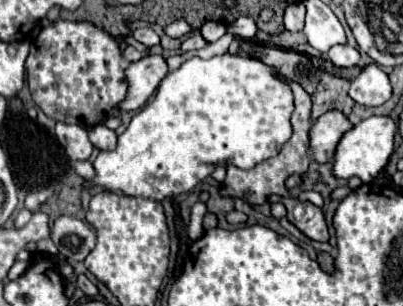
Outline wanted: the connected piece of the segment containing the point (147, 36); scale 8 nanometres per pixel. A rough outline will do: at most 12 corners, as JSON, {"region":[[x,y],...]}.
{"region":[[149,27],[131,33],[145,47],[159,45],[159,35]]}

